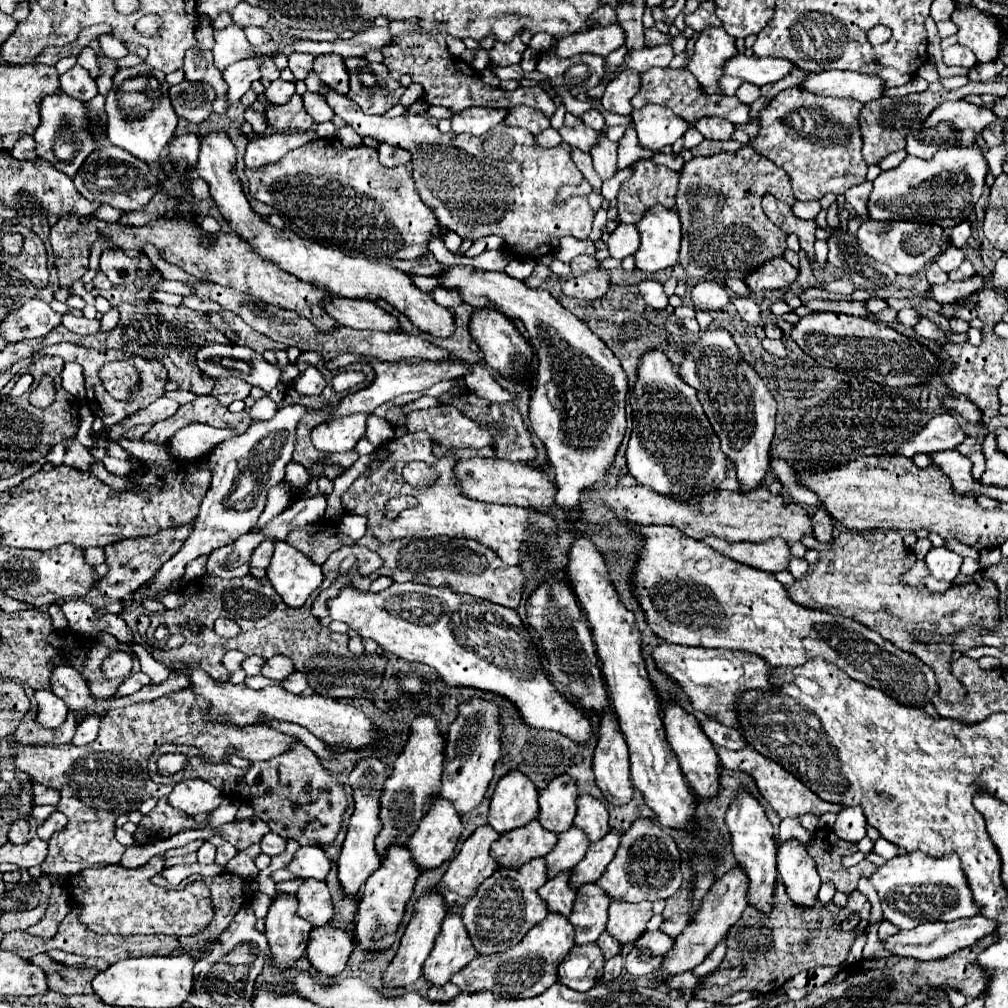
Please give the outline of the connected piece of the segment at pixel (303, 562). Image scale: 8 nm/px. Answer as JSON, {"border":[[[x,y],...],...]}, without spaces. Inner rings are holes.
{"border":[[[274,541],[274,555],[266,577],[290,607],[302,607],[324,579],[320,565],[308,561],[304,553],[286,541]]]}

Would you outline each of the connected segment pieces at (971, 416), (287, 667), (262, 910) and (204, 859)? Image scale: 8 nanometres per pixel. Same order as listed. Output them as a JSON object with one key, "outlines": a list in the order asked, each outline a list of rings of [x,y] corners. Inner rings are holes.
{"outlines":[[[[948,397],[948,399],[944,399],[944,407],[960,413],[962,417],[966,417],[972,423],[982,421],[982,411],[972,401],[968,401],[966,397]]],[[[278,655],[278,657],[268,659],[266,665],[262,667],[262,675],[270,677],[270,679],[276,679],[276,681],[282,681],[282,679],[286,679],[292,673],[294,673],[294,665],[284,655]]],[[[258,892],[251,903],[251,907],[254,911],[254,914],[257,918],[265,918],[268,912],[268,909],[271,905],[271,898],[261,892]]],[[[204,841],[202,847],[196,851],[196,855],[198,855],[198,863],[214,863],[216,847],[210,841]]]]}

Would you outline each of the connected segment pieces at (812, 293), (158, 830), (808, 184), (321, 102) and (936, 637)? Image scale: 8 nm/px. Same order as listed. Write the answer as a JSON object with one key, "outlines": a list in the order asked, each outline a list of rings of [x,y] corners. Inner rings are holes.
{"outlines":[[[[804,289],[802,293],[800,293],[800,301],[806,305],[806,303],[810,303],[810,301],[814,301],[814,299],[846,299],[844,295],[834,295],[834,293],[828,293],[828,291],[824,291],[824,289]]],[[[162,797],[158,799],[156,807],[138,823],[138,829],[134,831],[134,843],[148,845],[166,839],[168,835],[176,835],[184,829],[194,829],[194,825],[198,825],[194,817],[174,809],[172,805],[168,805],[168,799]]],[[[784,89],[762,109],[762,115],[758,117],[762,129],[758,153],[788,173],[798,201],[818,201],[826,193],[844,195],[846,189],[864,183],[868,171],[862,157],[862,137],[858,127],[860,109],[862,103],[856,99]]],[[[306,91],[306,93],[302,95],[302,99],[304,99],[304,107],[306,107],[308,113],[314,117],[316,123],[324,123],[324,121],[330,121],[330,119],[332,119],[334,111],[328,107],[326,99],[324,99],[320,93],[310,93],[310,91]]],[[[846,531],[834,537],[834,549],[822,551],[818,563],[810,565],[808,575],[788,587],[788,593],[804,607],[844,615],[864,623],[872,631],[878,631],[886,641],[906,653],[912,653],[934,669],[938,679],[938,695],[942,701],[960,703],[968,697],[968,691],[950,671],[954,653],[952,641],[968,625],[984,627],[990,633],[998,631],[1000,591],[996,583],[984,575],[958,575],[956,583],[952,583],[946,593],[930,593],[928,589],[914,591],[898,581],[898,575],[914,561],[914,553],[904,547],[898,531]]]]}

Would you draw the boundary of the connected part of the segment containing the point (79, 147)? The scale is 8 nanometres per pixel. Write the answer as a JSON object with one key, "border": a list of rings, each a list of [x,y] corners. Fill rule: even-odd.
{"border":[[[54,93],[44,97],[40,103],[40,127],[34,133],[38,157],[50,161],[58,171],[64,171],[68,177],[74,177],[88,153],[96,149],[98,137],[92,133],[92,123],[88,121],[88,111],[82,101],[68,97],[66,93]]]}

